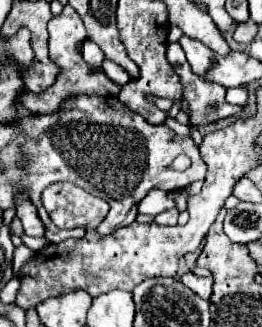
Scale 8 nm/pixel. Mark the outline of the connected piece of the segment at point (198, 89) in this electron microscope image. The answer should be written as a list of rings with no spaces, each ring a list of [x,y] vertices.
[[[178,43],[168,45],[166,59],[172,65],[172,69],[176,71],[176,75],[180,77],[182,101],[186,103],[190,125],[194,129],[216,123],[220,119],[238,117],[244,111],[244,107],[230,105],[226,101],[226,87],[218,83],[210,83],[208,79],[200,75],[194,75]]]

